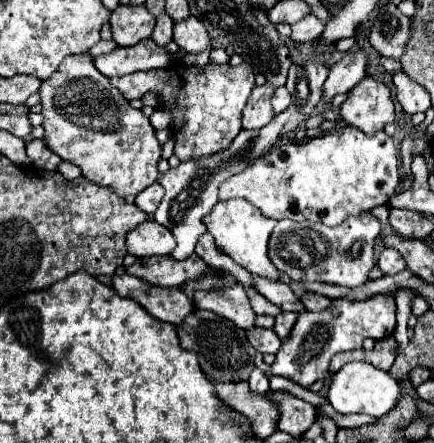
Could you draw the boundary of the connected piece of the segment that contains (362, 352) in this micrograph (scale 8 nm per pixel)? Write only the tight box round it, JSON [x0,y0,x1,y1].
[330,336,398,372]

